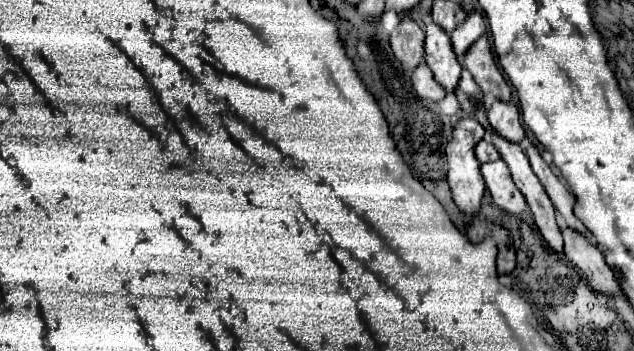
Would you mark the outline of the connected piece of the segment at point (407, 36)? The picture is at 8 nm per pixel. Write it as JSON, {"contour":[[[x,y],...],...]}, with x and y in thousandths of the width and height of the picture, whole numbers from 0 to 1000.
{"contour":[[[636,46],[632,63],[626,68],[626,80],[617,97],[617,137],[620,154],[626,160],[626,171],[636,182],[636,194],[658,194],[658,182],[664,182],[667,165],[667,85],[661,80],[661,68],[645,51]]]}

